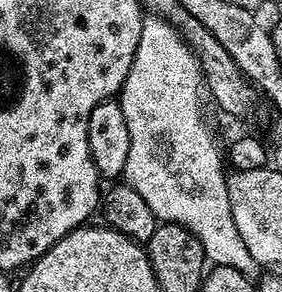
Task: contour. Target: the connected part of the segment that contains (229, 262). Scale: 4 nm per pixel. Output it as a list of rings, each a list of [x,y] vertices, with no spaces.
[[[149,16],[141,23],[139,48],[135,48],[131,72],[127,72],[127,80],[119,95],[123,116],[127,116],[127,132],[131,136],[131,152],[127,152],[124,181],[135,188],[139,196],[143,196],[145,203],[151,207],[151,212],[155,212],[158,223],[174,222],[187,228],[187,232],[191,232],[195,240],[203,244],[206,259],[213,266],[231,266],[235,268],[235,272],[250,275],[253,270],[258,269],[258,264],[251,252],[247,252],[243,236],[239,236],[235,229],[235,220],[231,216],[231,200],[227,200],[227,170],[223,165],[223,152],[217,148],[212,132],[201,119],[201,94],[203,98],[205,77],[201,74],[196,56],[188,46],[169,46],[169,34],[171,35],[171,27],[164,18]]]

